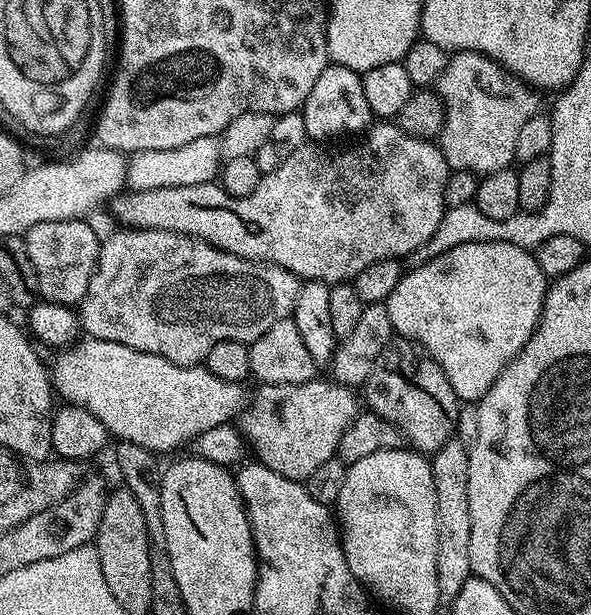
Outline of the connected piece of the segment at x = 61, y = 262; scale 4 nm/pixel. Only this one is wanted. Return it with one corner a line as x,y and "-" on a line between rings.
88,219
63,220
57,222
39,222
25,232
27,258
31,258
31,266
37,275
35,285
40,299
50,304
80,305
82,298
87,294
87,286
91,282
91,274
97,265
102,237
97,236
95,229
89,225

